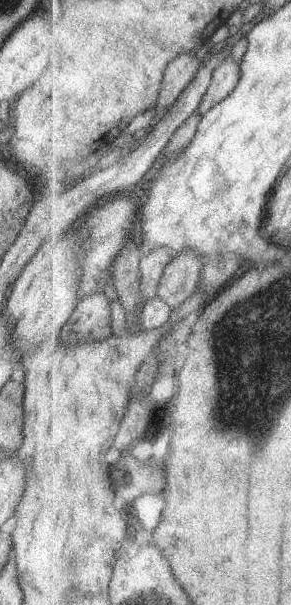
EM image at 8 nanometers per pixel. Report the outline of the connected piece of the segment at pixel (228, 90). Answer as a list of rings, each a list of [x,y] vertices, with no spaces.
[[[233,55],[229,59],[225,59],[225,63],[213,75],[213,86],[209,89],[205,102],[200,108],[201,115],[205,116],[237,89],[242,79],[242,73],[242,64]]]

